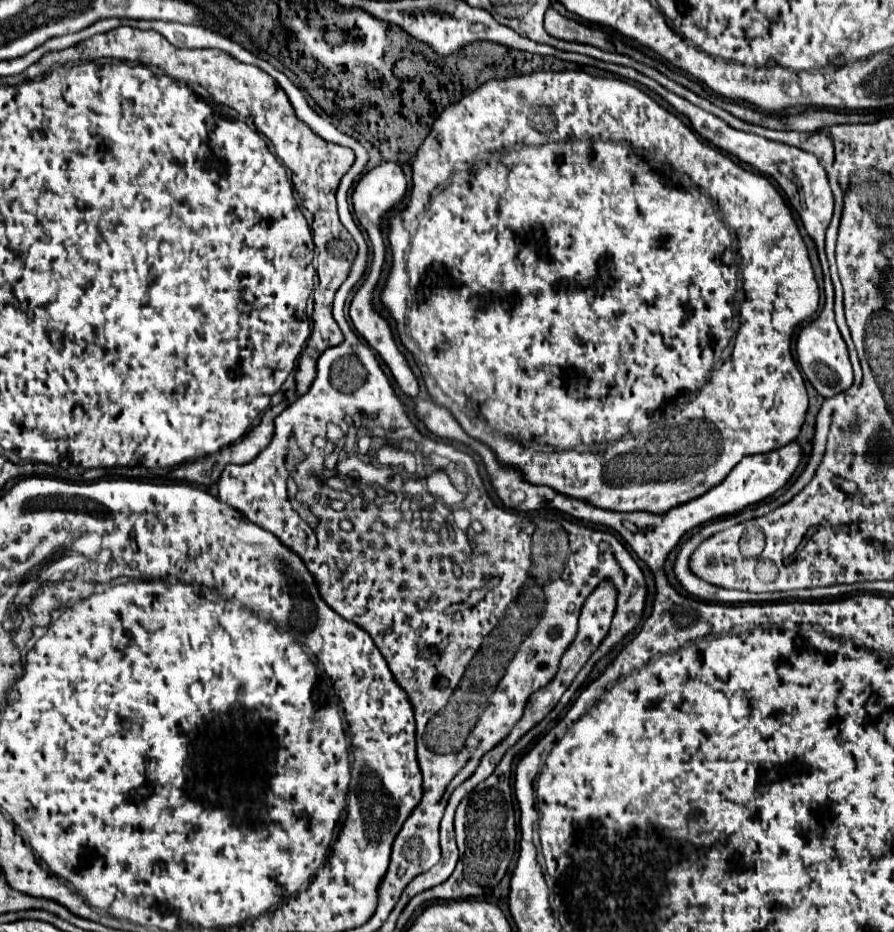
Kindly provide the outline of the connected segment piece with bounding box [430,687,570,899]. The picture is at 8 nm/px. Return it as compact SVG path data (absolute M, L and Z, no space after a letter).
M570 687L562 695L560 703L552 709L552 713L540 725L536 725L532 731L528 731L512 749L506 751L498 769L482 785L478 785L478 789L474 789L468 797L462 799L462 803L456 809L456 819L454 819L460 861L448 881L430 889L430 897L434 897L434 899L478 897L478 895L482 895L484 887L496 887L500 883L500 879L506 875L508 865L516 853L516 819L514 819L514 805L512 805L512 793L510 793L512 761L536 737L540 737L548 727L552 727L562 717L562 713L566 711L568 705L570 705Z

